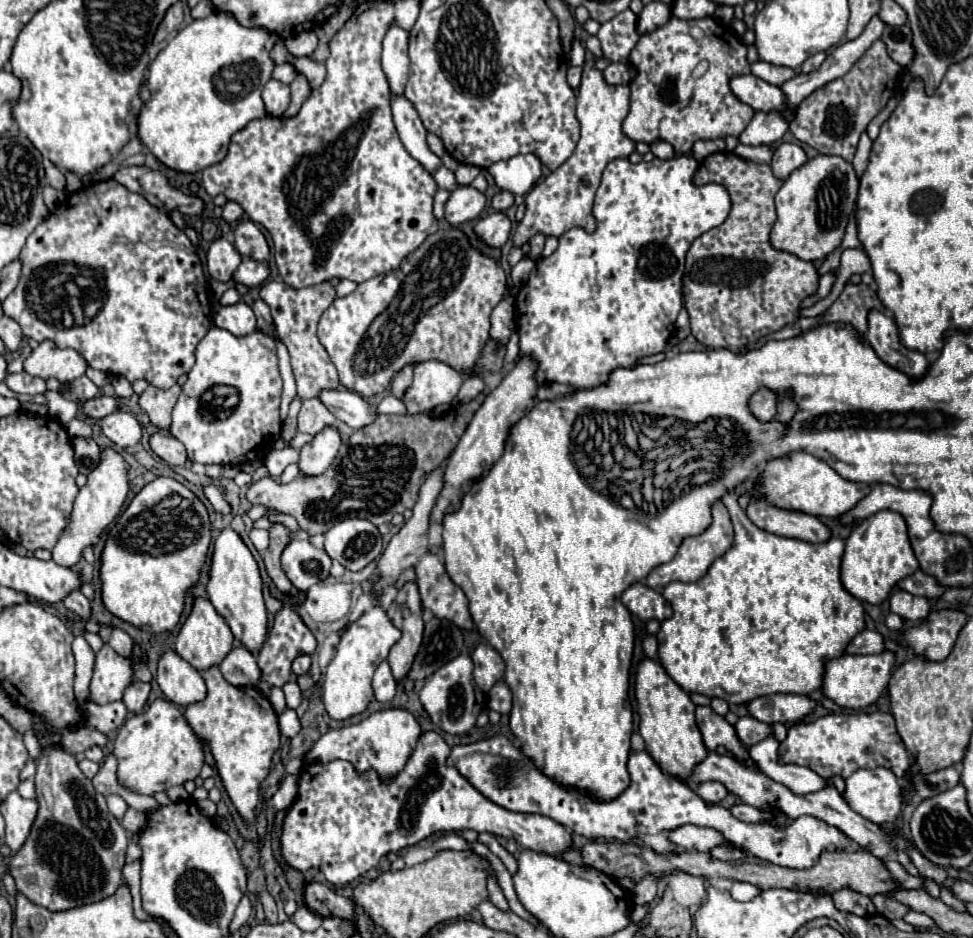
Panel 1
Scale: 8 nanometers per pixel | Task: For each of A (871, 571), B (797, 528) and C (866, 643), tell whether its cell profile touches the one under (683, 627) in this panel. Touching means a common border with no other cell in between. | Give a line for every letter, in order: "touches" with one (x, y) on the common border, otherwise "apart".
A: touches (840, 577)
B: touches (781, 534)
C: touches (852, 639)

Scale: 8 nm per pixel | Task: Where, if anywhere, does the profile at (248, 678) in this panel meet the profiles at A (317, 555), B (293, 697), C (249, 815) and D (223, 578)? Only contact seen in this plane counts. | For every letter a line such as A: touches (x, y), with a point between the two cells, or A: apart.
A: apart
B: apart
C: touches (229, 682)
D: touches (246, 649)

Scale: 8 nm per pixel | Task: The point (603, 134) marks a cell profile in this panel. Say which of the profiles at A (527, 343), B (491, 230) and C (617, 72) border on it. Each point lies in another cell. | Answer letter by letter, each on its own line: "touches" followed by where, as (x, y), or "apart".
A: touches (593, 202)
B: touches (511, 232)
C: touches (612, 85)

